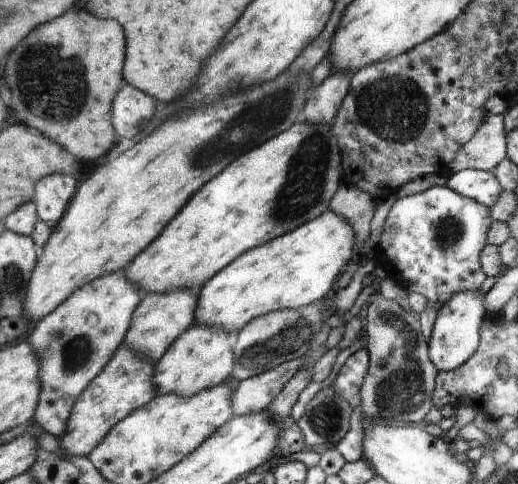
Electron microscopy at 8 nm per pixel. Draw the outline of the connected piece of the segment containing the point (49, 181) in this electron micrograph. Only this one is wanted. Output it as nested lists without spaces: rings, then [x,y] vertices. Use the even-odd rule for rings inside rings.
[[[50,174],[44,176],[35,187],[37,216],[42,222],[56,224],[70,204],[76,190],[76,180],[68,174]]]

